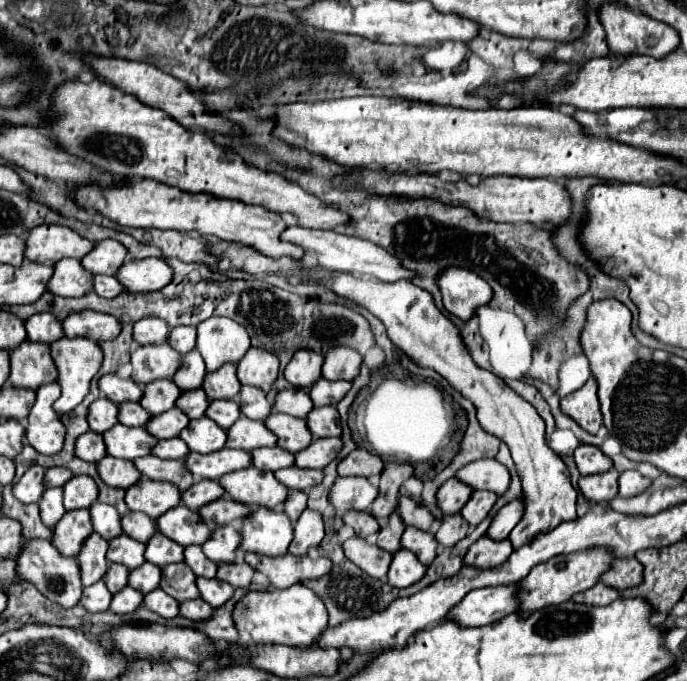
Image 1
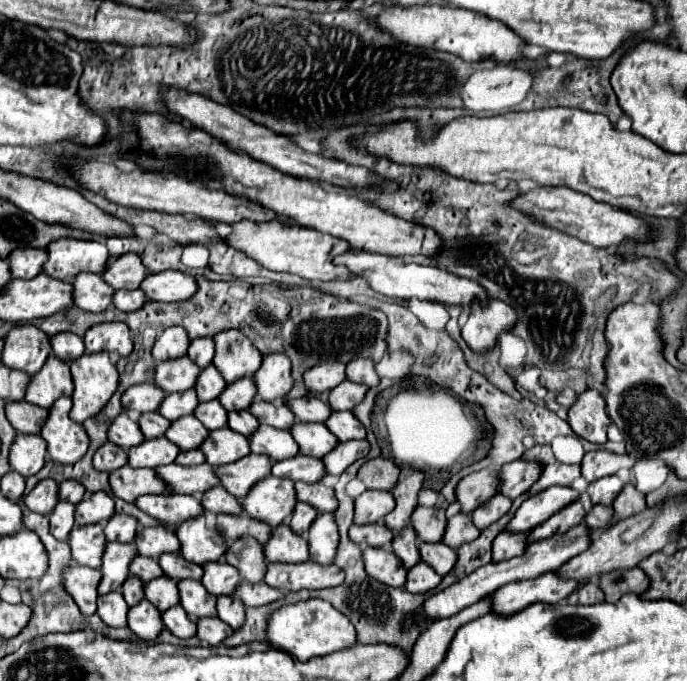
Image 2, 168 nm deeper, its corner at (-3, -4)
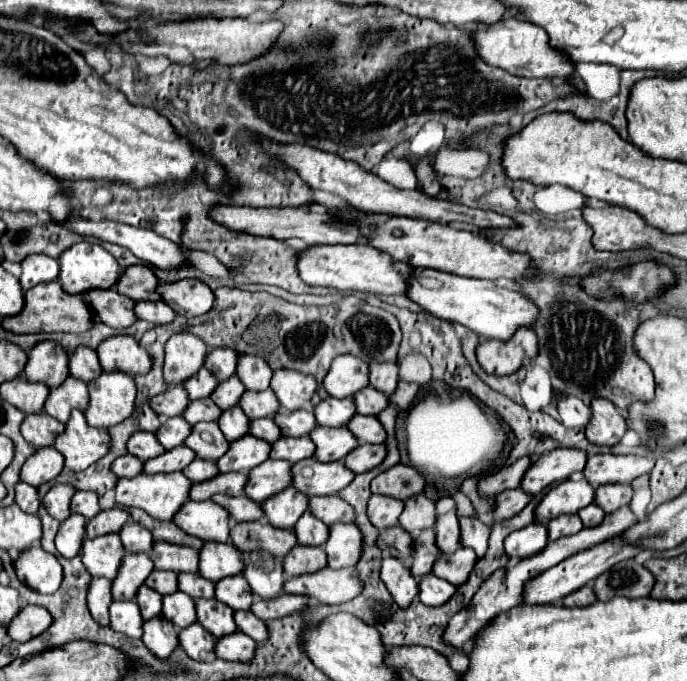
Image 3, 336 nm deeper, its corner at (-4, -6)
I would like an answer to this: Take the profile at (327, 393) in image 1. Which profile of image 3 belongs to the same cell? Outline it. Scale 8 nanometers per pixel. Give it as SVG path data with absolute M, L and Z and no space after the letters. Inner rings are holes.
M374 387L362 389L358 395L354 395L354 401L356 401L358 413L362 415L378 415L390 405L390 397Z

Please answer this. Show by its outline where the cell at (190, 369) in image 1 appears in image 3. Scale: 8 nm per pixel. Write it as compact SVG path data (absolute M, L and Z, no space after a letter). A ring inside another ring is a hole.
M234 377L234 379L226 379L226 383L220 383L220 387L218 387L218 391L214 391L212 399L224 411L224 409L238 405L244 391L246 391L246 387L242 385L242 381L238 377Z

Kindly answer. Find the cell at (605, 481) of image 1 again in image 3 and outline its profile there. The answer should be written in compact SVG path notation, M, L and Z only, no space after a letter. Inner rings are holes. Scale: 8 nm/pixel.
M612 483L612 485L602 485L596 489L596 497L594 501L606 511L606 513L614 513L620 507L628 505L632 501L632 487L624 485L624 483Z

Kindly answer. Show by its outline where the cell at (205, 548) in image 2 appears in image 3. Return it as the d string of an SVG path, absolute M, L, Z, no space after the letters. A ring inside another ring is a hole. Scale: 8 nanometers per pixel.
M206 543L200 551L202 577L218 583L224 577L234 577L244 571L244 555L230 543Z

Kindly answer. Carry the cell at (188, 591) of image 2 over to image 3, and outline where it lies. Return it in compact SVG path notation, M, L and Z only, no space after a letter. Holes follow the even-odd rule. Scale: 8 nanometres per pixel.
M198 599L196 611L198 611L198 623L208 633L212 633L216 639L238 631L238 625L234 621L234 611L230 607L226 607L222 601Z

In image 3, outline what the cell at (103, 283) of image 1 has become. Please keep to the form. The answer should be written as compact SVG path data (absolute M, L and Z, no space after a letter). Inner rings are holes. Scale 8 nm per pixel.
M142 301L142 303L136 303L134 307L138 319L144 319L144 321L150 321L154 325L170 325L176 317L176 313L164 303L164 301Z

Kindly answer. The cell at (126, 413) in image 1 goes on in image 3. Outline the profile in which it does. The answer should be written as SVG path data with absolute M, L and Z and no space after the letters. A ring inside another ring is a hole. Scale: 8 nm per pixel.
M170 417L170 419L166 419L162 423L156 437L170 451L170 449L174 449L178 445L184 445L184 441L186 441L186 437L190 433L192 433L192 425L186 423L184 417Z

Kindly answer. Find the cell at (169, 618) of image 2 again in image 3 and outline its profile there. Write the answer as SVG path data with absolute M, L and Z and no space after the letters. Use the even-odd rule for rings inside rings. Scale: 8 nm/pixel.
M194 623L190 629L182 629L178 637L180 637L180 647L194 661L204 661L200 657L200 653L202 651L212 653L214 647L216 647L216 639L208 631L204 631L204 627L200 623Z

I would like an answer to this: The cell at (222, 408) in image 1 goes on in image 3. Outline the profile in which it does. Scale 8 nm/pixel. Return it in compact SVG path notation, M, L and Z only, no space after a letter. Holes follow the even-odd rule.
M254 419L250 423L250 435L260 437L260 439L264 439L268 443L274 443L274 441L278 441L282 437L282 433L280 433L278 425L274 423L274 419Z

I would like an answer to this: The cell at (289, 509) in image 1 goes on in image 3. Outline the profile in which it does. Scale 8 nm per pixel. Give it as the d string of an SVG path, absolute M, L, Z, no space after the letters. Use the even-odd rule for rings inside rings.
M306 511L306 515L302 515L302 519L298 519L294 533L298 535L300 545L320 547L328 541L330 531L324 523L318 523L318 519L314 519L314 515L310 515L310 511Z

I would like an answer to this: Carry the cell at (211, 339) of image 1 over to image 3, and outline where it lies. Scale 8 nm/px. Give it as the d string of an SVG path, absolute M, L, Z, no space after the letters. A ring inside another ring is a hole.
M242 355L242 359L238 359L238 379L242 379L248 391L268 389L272 373L274 371L268 367L268 363L262 357Z

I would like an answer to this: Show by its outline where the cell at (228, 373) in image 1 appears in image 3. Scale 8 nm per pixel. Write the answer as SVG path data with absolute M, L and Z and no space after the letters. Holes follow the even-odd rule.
M272 389L266 391L246 391L242 395L240 407L250 415L250 419L260 419L260 417L274 417L280 411L278 397L274 395Z

